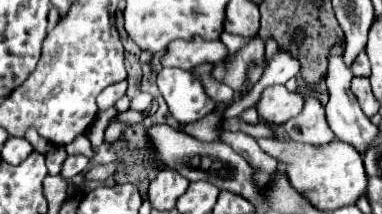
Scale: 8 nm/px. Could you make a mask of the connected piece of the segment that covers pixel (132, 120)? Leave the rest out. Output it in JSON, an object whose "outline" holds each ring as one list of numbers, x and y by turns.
{"outline":[[126,110,126,112,120,112,120,114,116,114,112,120,110,120,110,124,112,122,126,122,126,124,130,124,130,126,134,124,141,123,144,118,142,112,138,112,136,110]]}

